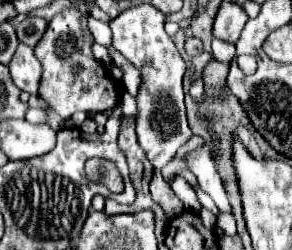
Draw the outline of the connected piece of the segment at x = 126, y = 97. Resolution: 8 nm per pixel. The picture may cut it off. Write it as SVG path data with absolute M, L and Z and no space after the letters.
M120 82L120 86L122 86L122 90L120 90L120 100L118 100L118 106L122 108L122 112L124 112L124 116L136 116L136 100L134 100L134 96L124 88L124 84Z

